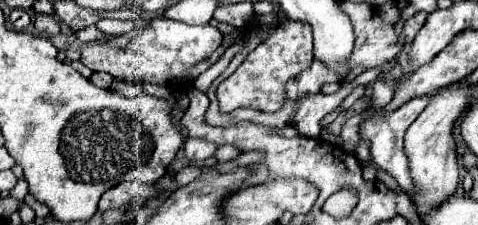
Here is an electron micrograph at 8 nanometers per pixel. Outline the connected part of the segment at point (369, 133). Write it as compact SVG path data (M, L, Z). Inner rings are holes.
M432 94L428 96L422 96L422 98L412 98L410 102L406 102L404 106L400 106L398 110L394 112L382 112L382 114L374 114L370 116L368 120L364 120L362 124L362 130L360 130L360 138L366 138L370 140L370 152L372 152L372 162L386 170L388 174L392 174L400 188L408 194L408 196L414 196L414 186L412 186L412 178L410 178L410 170L408 170L408 158L404 154L404 134L408 130L408 126L420 116L420 112L428 106Z

